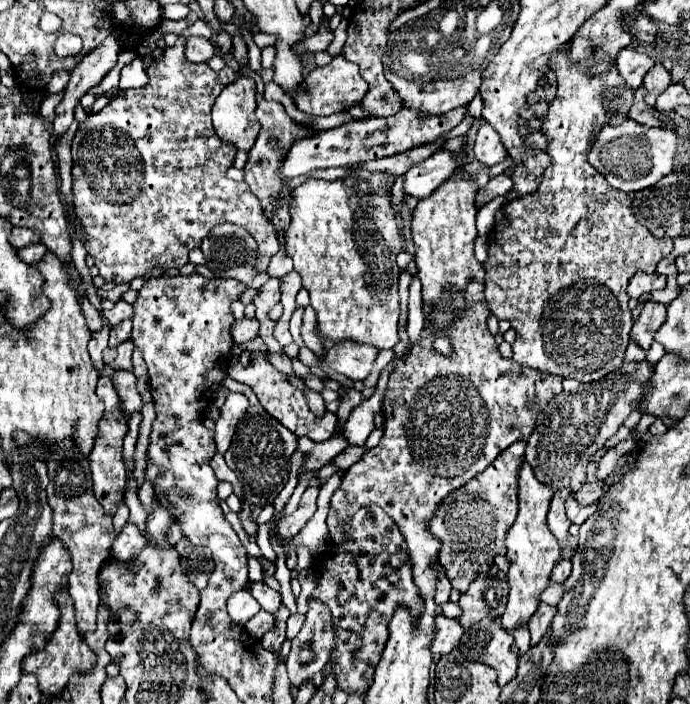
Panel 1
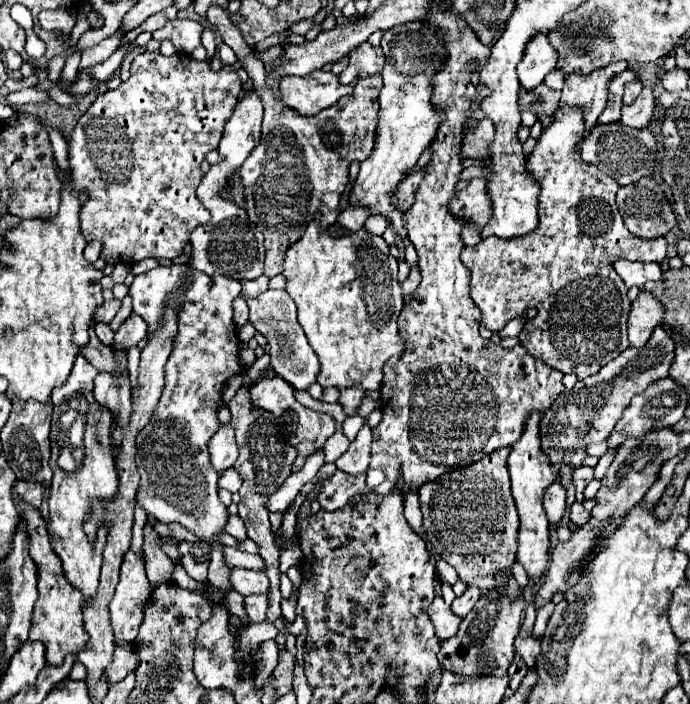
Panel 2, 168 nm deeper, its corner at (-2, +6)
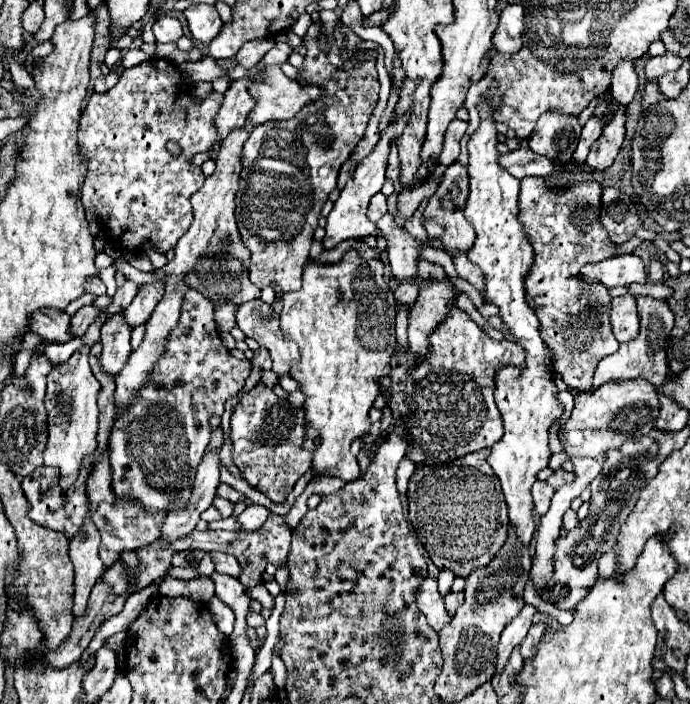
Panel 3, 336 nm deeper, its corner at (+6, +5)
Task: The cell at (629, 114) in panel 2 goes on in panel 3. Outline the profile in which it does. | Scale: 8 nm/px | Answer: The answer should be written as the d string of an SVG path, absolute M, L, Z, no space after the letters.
M621 106L615 112L611 124L603 130L601 138L591 146L587 166L597 172L605 172L607 168L611 168L611 164L619 154L623 138L625 138L625 106Z

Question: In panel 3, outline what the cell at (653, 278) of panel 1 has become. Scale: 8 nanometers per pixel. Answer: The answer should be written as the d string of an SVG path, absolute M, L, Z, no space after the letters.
M627 254L617 258L607 258L597 264L585 264L581 268L581 280L585 282L601 282L607 288L611 286L629 286L633 282L645 284L647 272L645 264L639 256Z

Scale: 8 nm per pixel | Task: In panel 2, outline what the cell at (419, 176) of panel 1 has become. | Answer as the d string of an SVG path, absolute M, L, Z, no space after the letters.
M419 169L417 173L411 173L409 177L405 177L405 179L401 181L401 185L398 185L395 191L395 196L397 198L395 207L403 209L413 205L415 193L417 193L417 185L421 183L423 177L425 177L425 171Z

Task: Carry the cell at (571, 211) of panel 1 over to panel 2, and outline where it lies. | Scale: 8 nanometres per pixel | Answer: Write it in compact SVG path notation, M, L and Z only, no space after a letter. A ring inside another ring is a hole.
M559 105L553 113L553 121L543 127L535 149L527 155L527 169L541 185L537 229L515 239L487 237L461 253L463 263L471 269L471 295L481 309L481 325L497 333L509 319L523 317L525 325L519 333L519 343L525 345L525 351L561 373L575 373L579 379L595 375L607 361L615 359L623 349L629 347L627 317L631 301L627 299L625 283L613 269L613 261L643 257L637 261L663 263L667 257L665 237L641 239L633 237L633 233L625 229L615 201L619 183L593 165L581 161L577 145L583 139L585 123L581 121L581 109L569 109L569 105L561 109ZM531 307L537 309L537 315L527 319L525 313Z

